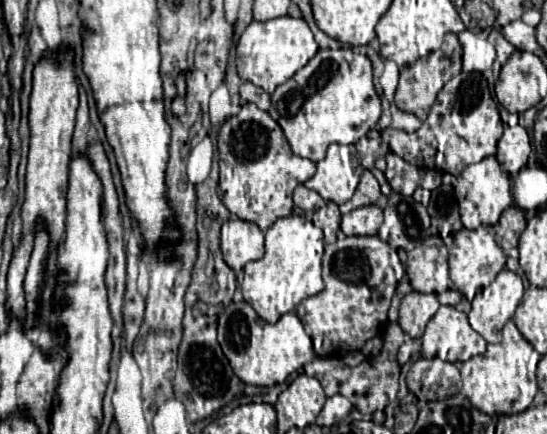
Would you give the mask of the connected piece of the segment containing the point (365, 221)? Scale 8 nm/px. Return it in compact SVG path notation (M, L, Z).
M376 204L360 206L342 216L342 232L346 236L374 236L382 224L382 210Z

